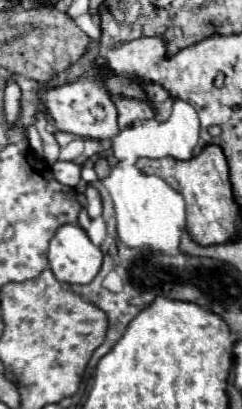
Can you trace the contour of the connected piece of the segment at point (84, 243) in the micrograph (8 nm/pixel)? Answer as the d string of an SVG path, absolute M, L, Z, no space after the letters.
M62 225L50 241L48 263L50 263L50 269L58 281L70 283L70 285L76 285L76 283L84 285L84 283L90 283L98 275L100 265L102 265L102 251L88 239L88 235L84 233L82 227Z

